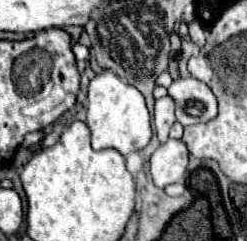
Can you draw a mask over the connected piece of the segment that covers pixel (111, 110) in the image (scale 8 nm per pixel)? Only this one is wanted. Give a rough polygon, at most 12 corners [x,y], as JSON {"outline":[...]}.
{"outline":[[104,69],[88,85],[92,147],[148,145],[142,93]]}

